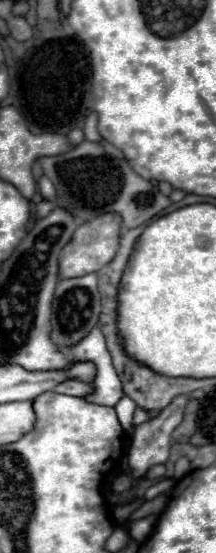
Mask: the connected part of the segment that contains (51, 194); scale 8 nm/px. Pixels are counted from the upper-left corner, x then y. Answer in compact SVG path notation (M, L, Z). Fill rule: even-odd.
M42 176L40 182L38 182L38 186L40 186L40 194L42 194L46 200L52 200L52 202L54 202L56 190L54 190L54 184L48 180L48 176Z

